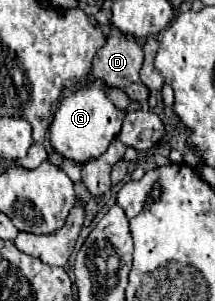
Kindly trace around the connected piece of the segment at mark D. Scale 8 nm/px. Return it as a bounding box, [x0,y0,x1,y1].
[93,35,143,91]

